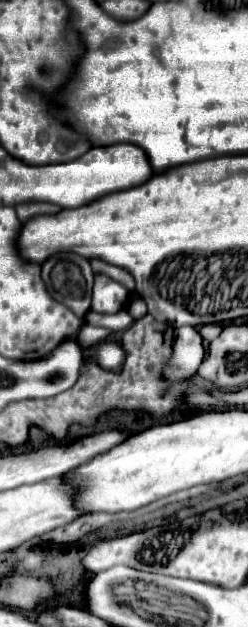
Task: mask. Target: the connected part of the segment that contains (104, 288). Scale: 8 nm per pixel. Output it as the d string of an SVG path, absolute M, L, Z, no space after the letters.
M95 276L91 310L99 314L115 314L123 310L127 302L129 302L129 292L121 284L107 280L107 276Z

